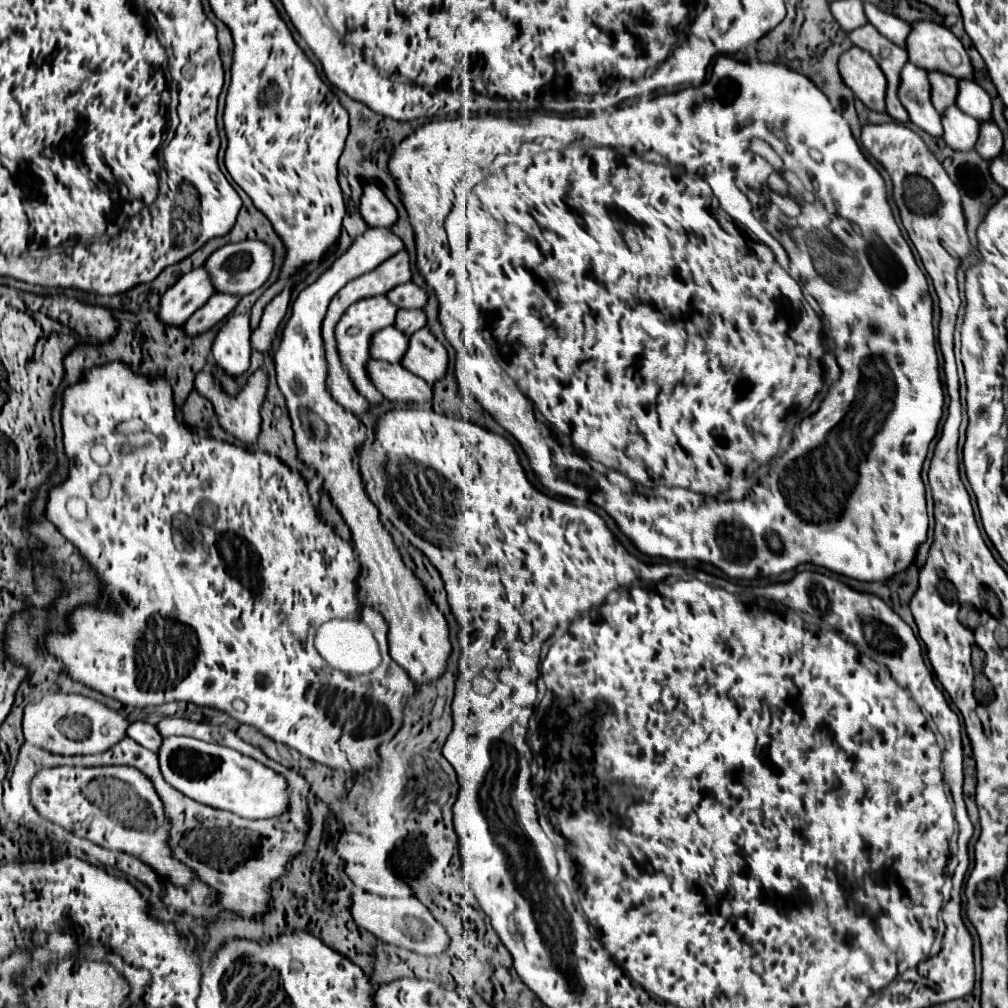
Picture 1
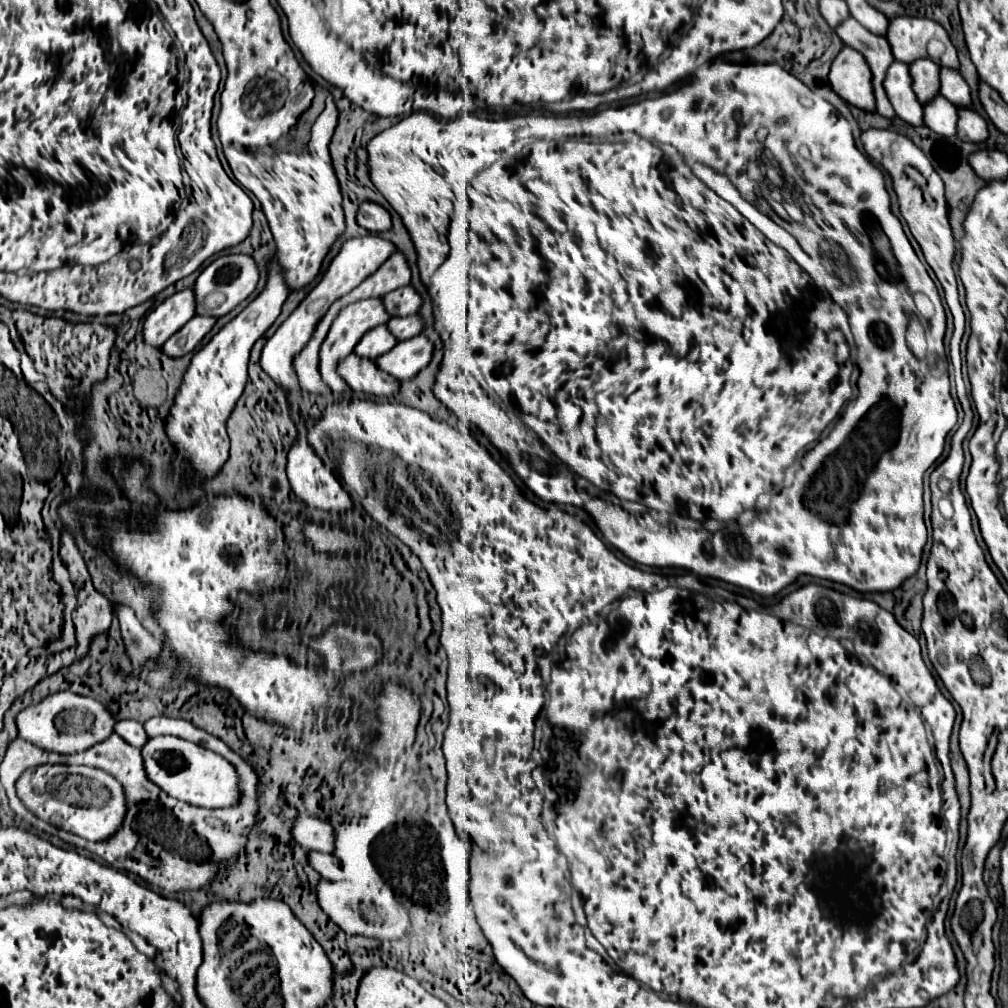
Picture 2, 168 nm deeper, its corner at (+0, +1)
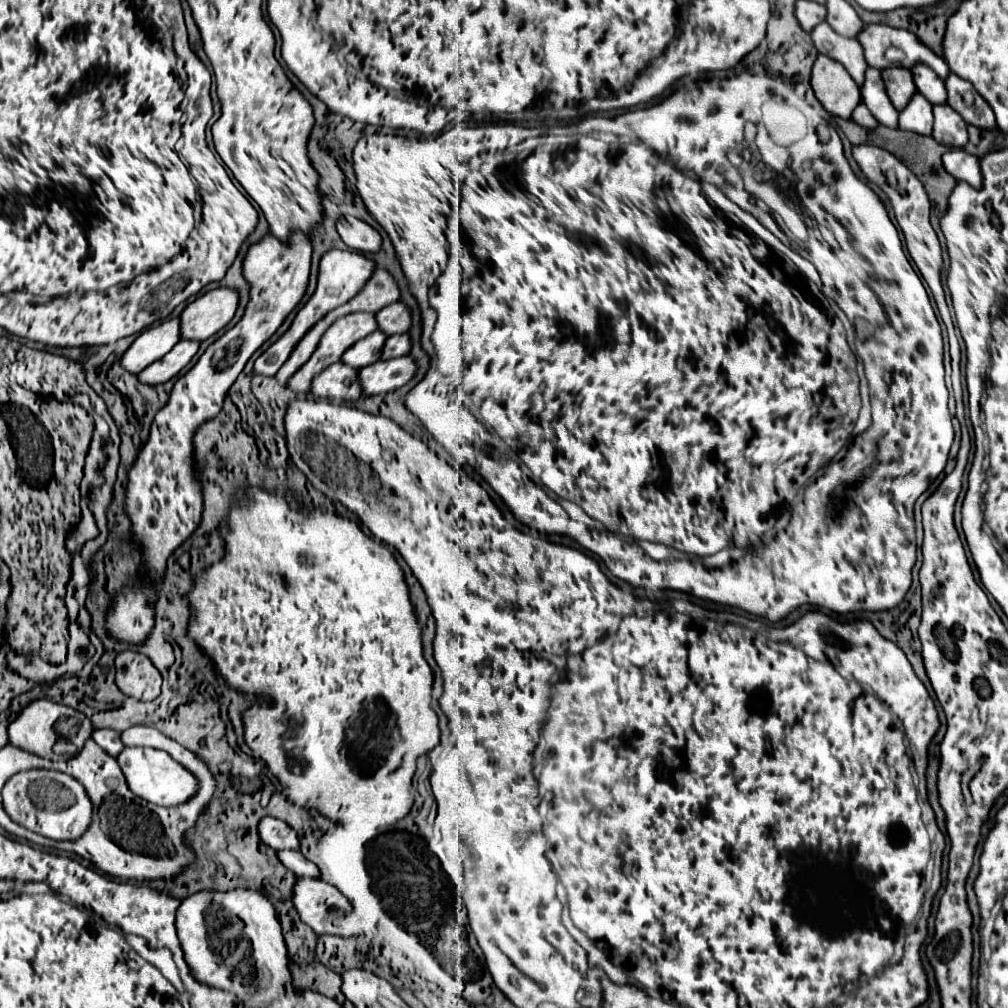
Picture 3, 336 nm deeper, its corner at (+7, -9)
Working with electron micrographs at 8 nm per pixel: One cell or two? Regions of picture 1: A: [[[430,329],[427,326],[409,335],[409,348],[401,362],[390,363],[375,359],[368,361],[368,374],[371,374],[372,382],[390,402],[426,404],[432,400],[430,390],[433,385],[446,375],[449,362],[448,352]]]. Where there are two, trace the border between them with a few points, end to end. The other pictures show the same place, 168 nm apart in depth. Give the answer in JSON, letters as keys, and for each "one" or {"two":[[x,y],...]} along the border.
{"A":{"two":[[399,363],[416,374],[432,385]]}}

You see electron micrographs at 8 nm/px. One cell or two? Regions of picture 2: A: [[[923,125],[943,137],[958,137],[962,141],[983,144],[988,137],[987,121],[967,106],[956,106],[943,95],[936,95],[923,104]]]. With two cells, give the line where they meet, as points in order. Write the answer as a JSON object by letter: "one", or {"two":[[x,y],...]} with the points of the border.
{"A":{"two":[[957,106],[956,121],[955,135]]}}

